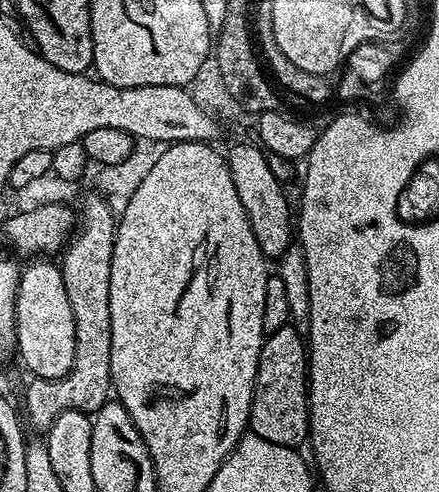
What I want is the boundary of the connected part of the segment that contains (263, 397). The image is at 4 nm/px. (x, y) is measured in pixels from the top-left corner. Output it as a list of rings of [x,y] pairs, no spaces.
[[[287,323],[284,327],[280,327],[280,331],[269,334],[263,340],[262,350],[260,351],[260,359],[258,360],[258,370],[256,371],[256,379],[254,380],[254,398],[250,404],[250,423],[249,432],[255,433],[260,439],[268,439],[268,443],[276,443],[280,447],[288,447],[289,449],[298,449],[299,446],[310,436],[310,402],[308,400],[308,345],[298,333],[299,330],[293,324]]]

